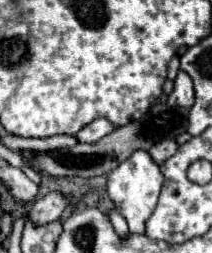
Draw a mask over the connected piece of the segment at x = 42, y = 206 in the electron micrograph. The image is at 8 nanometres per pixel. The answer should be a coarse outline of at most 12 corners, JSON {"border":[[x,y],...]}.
{"border":[[63,192],[29,204],[37,226],[59,220],[67,200]]}

